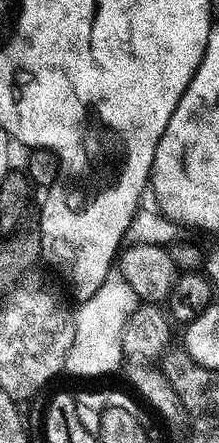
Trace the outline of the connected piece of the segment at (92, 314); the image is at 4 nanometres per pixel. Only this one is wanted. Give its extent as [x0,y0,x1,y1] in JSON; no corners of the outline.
[65,273,140,375]

